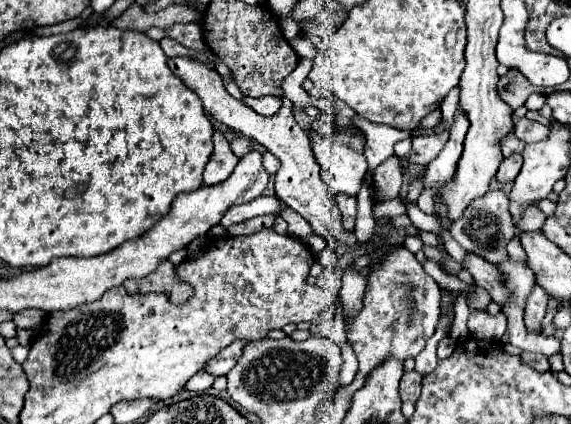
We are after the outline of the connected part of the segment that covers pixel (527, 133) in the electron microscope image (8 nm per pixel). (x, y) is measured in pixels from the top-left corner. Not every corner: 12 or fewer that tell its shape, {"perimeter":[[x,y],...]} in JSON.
{"perimeter":[[519,118],[515,136],[527,144],[549,136],[549,126]]}

